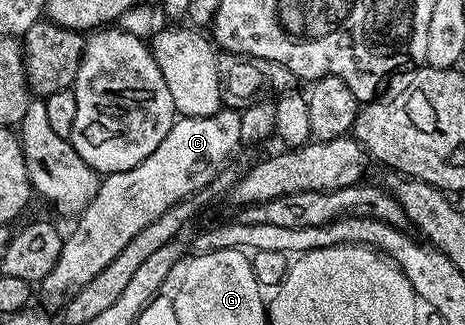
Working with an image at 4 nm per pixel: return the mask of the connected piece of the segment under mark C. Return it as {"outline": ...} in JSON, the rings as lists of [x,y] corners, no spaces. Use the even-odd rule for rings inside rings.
{"outline":[[[222,109],[211,117],[178,118],[167,133],[167,137],[163,137],[163,141],[155,149],[155,153],[151,153],[151,157],[147,157],[131,169],[104,176],[100,180],[95,197],[84,204],[85,212],[82,213],[81,220],[74,225],[73,232],[67,235],[61,250],[61,259],[55,265],[55,269],[51,269],[49,276],[43,280],[43,287],[46,287],[51,294],[62,294],[61,296],[64,296],[70,289],[81,287],[82,284],[91,281],[107,265],[111,265],[111,261],[119,257],[123,245],[127,245],[127,241],[131,241],[135,233],[147,229],[151,221],[159,221],[159,217],[163,217],[163,213],[167,213],[167,209],[171,209],[176,203],[196,196],[197,190],[200,192],[208,188],[222,168],[226,166],[224,163],[228,161],[229,154],[236,147],[242,146],[239,137],[240,120],[241,111],[237,109],[235,111]]]}

